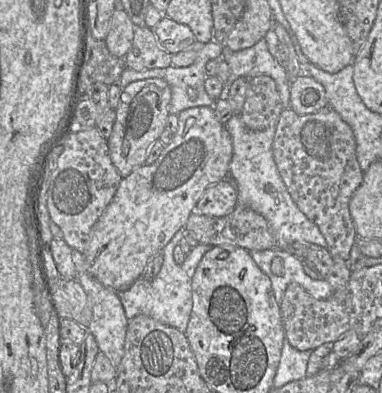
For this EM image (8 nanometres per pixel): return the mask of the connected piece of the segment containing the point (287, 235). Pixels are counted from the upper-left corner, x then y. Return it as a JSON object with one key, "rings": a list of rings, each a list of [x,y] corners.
{"rings":[[[238,113],[233,115],[225,126],[232,138],[230,175],[238,190],[238,202],[250,207],[267,220],[279,249],[289,250],[293,242],[326,247],[326,240],[318,226],[299,209],[278,171],[273,154],[276,126],[269,126],[262,131],[250,130]]]}

